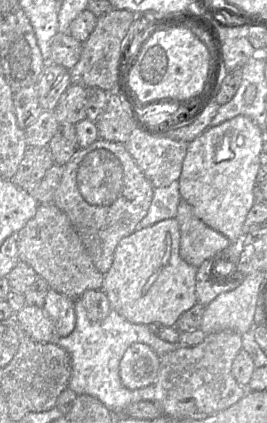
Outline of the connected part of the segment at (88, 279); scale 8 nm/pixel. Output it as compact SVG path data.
M53 203L40 204L34 217L16 235L20 261L33 268L50 289L71 299L80 299L90 290L103 290L105 274L95 267L66 214Z

